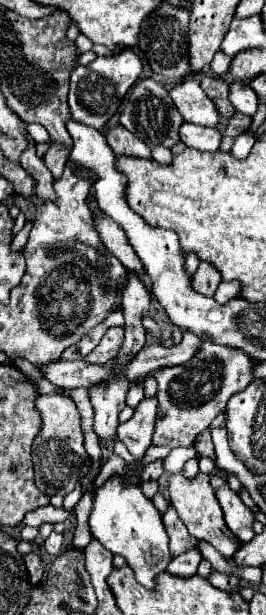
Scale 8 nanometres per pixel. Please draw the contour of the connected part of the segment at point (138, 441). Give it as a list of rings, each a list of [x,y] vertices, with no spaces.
[[[156,397],[142,399],[140,405],[134,409],[130,421],[118,425],[116,439],[122,441],[134,459],[142,459],[146,449],[152,445],[154,421],[156,421]]]

